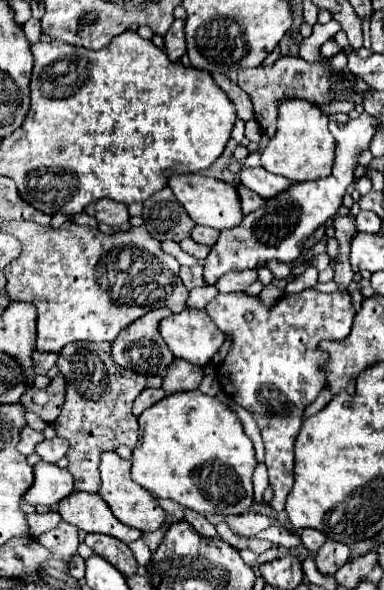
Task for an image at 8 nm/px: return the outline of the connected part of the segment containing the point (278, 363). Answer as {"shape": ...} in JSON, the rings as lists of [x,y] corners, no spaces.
{"shape":[[[310,288],[300,294],[286,292],[274,306],[266,306],[258,296],[232,292],[218,294],[204,310],[232,340],[230,352],[218,368],[218,380],[236,404],[252,410],[266,448],[264,462],[274,492],[270,506],[280,512],[294,482],[294,442],[304,410],[326,386],[328,352],[320,350],[318,344],[322,340],[344,340],[350,334],[354,320],[350,294],[322,294]]]}

